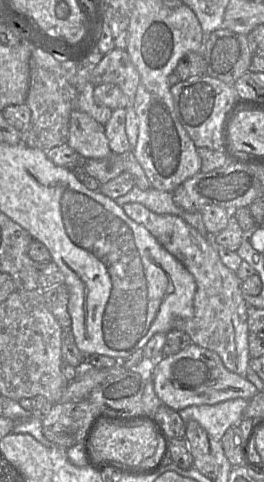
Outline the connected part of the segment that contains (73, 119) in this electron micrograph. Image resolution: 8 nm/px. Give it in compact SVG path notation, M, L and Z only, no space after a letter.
M81 111L70 114L67 144L86 158L101 159L112 152L104 125Z

